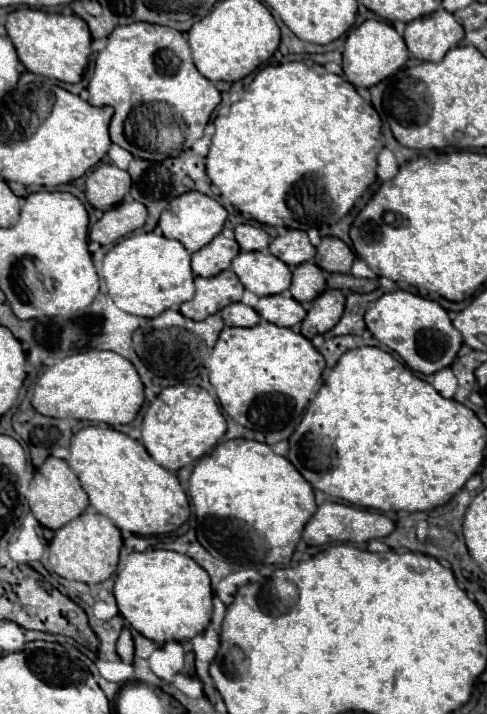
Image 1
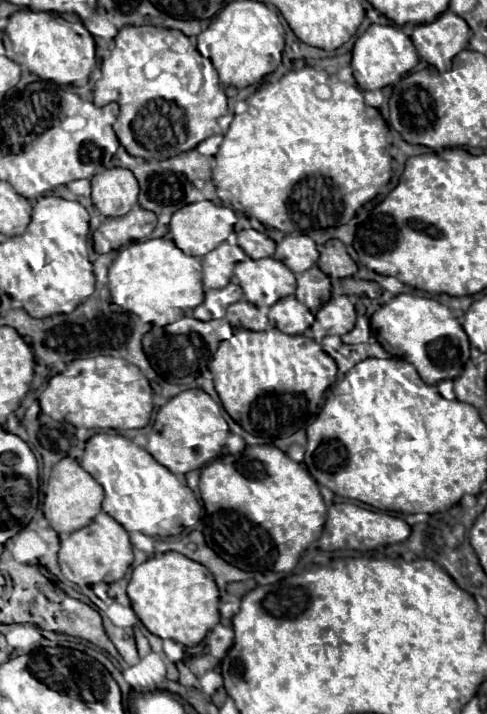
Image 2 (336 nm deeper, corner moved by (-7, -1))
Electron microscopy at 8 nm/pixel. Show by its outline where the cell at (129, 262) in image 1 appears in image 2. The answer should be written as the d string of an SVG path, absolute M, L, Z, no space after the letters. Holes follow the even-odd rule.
M170 237L134 241L110 265L108 289L116 305L136 313L144 323L164 327L178 321L186 309L194 309L204 301L200 269L200 259L182 253Z

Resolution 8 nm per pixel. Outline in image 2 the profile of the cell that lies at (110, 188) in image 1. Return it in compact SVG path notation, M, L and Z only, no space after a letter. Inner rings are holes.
M122 167L92 177L92 201L102 215L124 215L138 203L138 181Z

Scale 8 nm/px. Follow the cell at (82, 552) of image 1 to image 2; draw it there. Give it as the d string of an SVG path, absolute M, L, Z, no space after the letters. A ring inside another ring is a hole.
M100 511L90 525L68 533L68 535L60 535L60 551L58 551L58 563L60 569L64 573L64 577L80 587L84 585L94 585L94 583L114 583L118 579L122 579L128 571L128 567L132 565L132 545L128 539L126 529L118 523L112 521L112 517L108 517L108 513Z

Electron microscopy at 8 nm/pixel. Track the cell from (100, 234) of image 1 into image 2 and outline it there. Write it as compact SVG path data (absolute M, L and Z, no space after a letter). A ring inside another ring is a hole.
M136 205L130 213L122 217L108 217L98 231L92 235L96 253L108 253L120 249L130 241L140 241L150 237L156 227L156 215L148 209Z

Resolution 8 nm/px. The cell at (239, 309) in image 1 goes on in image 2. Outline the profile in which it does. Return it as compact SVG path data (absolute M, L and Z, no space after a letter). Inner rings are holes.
M238 301L230 305L226 311L226 321L232 327L242 327L250 331L264 331L268 327L267 316L248 301Z

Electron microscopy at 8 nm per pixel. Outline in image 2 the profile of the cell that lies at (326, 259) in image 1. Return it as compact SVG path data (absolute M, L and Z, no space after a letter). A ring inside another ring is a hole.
M330 239L322 251L320 251L320 259L318 259L318 267L328 273L328 277L350 277L358 271L356 263L352 261L352 257L348 255L346 247L342 241L338 239Z

